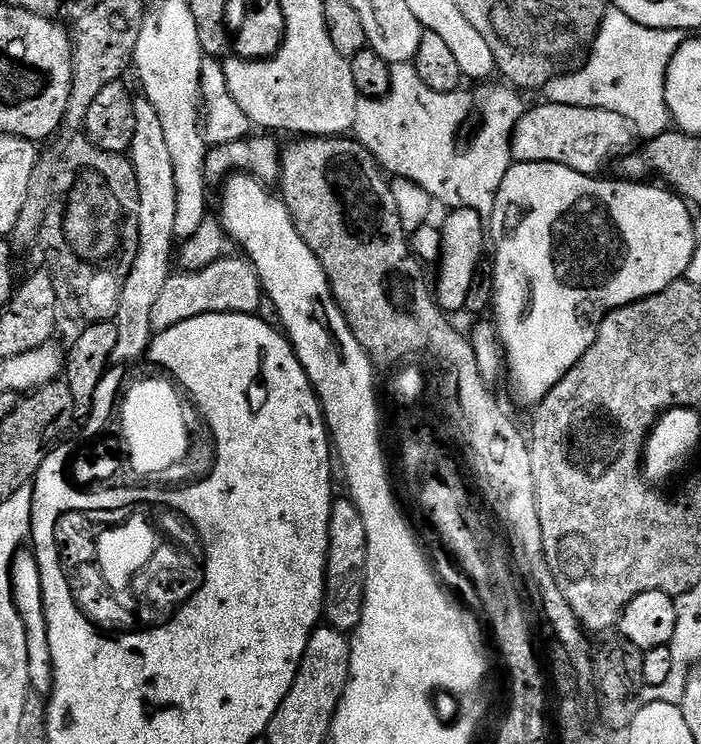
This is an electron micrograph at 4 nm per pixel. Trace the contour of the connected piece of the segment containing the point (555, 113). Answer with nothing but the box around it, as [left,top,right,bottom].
[512,102,634,177]

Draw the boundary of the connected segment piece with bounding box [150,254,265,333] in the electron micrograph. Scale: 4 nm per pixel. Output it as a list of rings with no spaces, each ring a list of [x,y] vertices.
[[[228,254],[213,264],[198,269],[197,272],[180,270],[169,276],[166,286],[162,286],[161,292],[158,293],[150,313],[153,333],[165,332],[190,318],[206,314],[255,314],[258,302],[265,296],[263,288],[260,287],[260,276],[256,273],[256,267],[252,265],[251,260],[237,256]]]

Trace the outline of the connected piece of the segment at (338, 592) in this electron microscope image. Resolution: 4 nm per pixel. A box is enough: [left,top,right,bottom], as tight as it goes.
[324,498,368,634]

